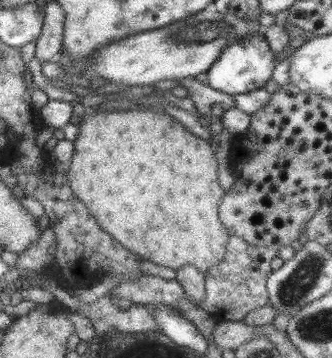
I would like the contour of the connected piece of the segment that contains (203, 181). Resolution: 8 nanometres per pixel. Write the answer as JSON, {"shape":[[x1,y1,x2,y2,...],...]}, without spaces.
{"shape":[[136,107,123,108,121,111,112,112,92,109,90,113,85,113,81,123,77,124,77,126,79,135,72,141,73,154,66,173,67,184,71,192,85,205,88,213,95,219,101,229,113,237,123,248,137,254,139,259,149,261,163,268,177,270,180,267,190,265,205,274,207,270,217,267,223,261,225,242,227,242,229,236,225,227,219,222,217,208,224,192,219,187,219,181,217,180,215,150,209,146,207,140,188,132,180,123,173,122,165,112,154,112,147,109,142,111]]}

